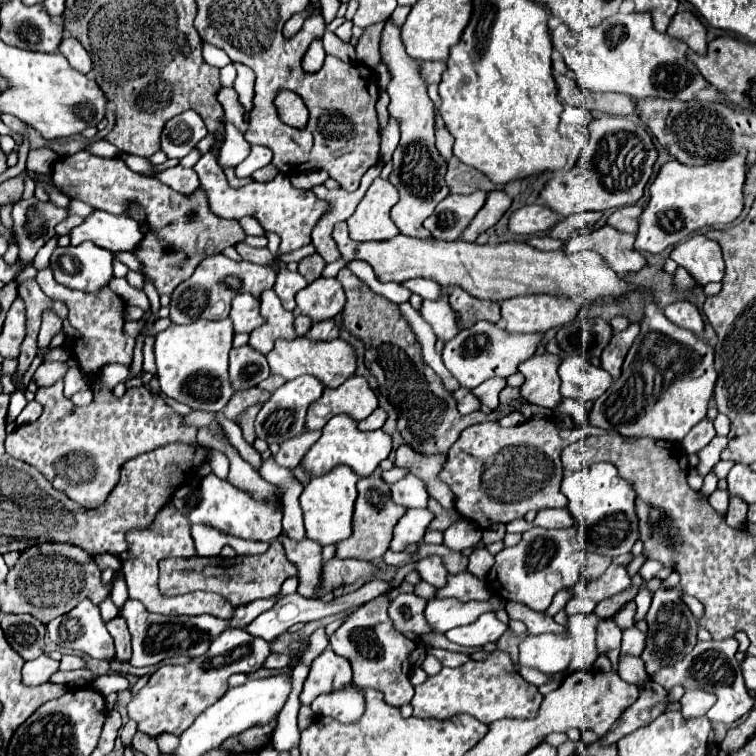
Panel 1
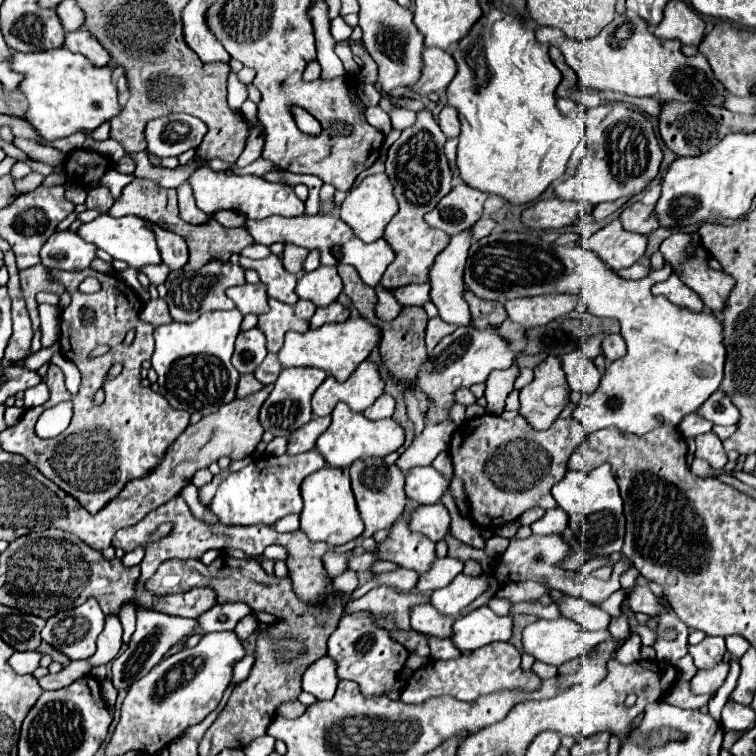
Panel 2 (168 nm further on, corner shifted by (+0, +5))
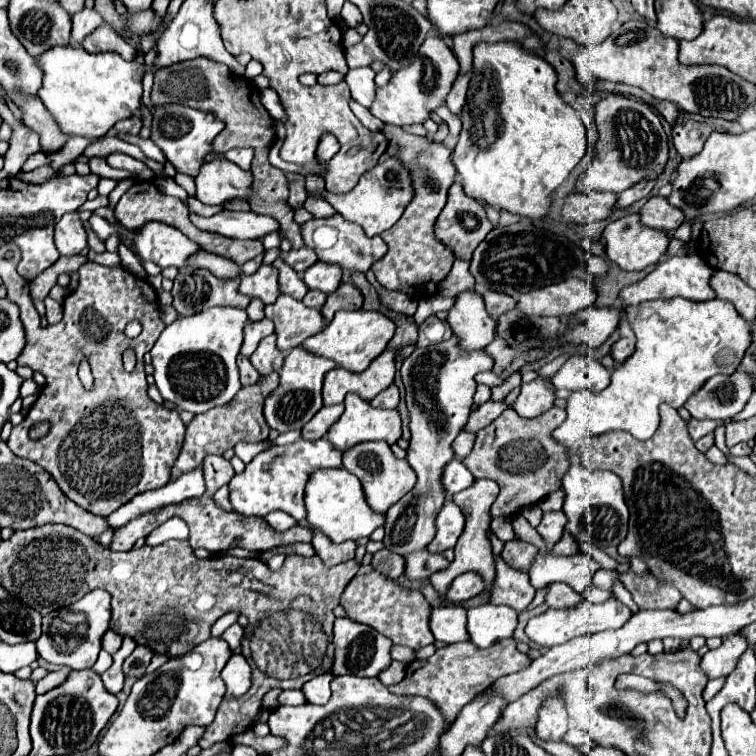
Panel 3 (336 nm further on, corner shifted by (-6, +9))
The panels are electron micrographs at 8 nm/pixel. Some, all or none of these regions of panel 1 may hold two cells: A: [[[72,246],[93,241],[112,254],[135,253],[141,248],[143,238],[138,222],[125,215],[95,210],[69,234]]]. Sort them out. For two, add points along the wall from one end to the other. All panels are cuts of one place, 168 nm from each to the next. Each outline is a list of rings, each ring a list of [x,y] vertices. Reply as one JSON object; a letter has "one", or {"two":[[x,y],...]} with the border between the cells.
{"A":"one"}

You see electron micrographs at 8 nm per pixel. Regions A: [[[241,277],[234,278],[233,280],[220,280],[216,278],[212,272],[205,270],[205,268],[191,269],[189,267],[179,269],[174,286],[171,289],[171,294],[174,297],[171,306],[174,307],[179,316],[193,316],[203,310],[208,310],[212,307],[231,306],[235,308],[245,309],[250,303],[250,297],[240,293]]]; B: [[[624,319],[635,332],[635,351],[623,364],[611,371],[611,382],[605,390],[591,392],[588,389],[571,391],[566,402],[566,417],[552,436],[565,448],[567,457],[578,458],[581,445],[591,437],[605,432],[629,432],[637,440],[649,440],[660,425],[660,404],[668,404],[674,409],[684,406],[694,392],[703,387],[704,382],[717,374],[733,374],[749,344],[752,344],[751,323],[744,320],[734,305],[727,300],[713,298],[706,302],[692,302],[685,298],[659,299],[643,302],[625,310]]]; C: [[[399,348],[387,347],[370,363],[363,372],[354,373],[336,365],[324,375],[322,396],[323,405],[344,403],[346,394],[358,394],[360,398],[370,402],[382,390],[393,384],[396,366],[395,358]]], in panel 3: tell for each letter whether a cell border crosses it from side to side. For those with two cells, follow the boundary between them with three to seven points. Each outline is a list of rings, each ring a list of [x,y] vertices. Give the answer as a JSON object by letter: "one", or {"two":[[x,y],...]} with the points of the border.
{"A":"one","B":"one","C":"one"}

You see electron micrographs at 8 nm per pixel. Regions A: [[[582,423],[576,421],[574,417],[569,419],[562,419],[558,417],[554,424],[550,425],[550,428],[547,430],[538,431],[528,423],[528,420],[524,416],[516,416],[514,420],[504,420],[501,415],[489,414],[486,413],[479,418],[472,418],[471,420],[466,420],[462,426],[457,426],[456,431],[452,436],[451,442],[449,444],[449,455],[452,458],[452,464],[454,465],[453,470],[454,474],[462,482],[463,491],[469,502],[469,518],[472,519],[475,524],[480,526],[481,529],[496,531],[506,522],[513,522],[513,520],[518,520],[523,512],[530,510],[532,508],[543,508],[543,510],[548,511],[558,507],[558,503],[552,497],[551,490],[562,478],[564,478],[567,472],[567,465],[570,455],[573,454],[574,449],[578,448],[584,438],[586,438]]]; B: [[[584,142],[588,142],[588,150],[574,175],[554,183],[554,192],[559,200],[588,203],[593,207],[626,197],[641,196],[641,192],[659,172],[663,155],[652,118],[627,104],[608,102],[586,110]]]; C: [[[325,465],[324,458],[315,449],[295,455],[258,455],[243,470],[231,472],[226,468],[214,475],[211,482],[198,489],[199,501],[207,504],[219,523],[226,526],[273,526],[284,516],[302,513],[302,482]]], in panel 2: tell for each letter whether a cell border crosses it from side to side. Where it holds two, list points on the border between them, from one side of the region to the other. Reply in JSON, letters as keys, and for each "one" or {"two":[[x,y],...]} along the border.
{"A":"one","B":"one","C":{"two":[[232,473],[220,482],[208,505]]}}

